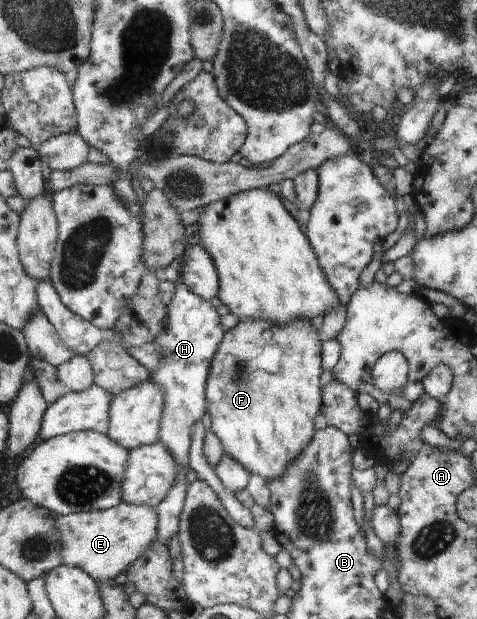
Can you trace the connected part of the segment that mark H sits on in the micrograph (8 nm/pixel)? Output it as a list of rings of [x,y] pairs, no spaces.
[[[179,276],[176,285],[176,296],[167,306],[167,319],[164,320],[164,330],[156,336],[164,348],[164,360],[158,366],[158,372],[151,372],[151,380],[164,388],[167,397],[167,407],[164,408],[163,423],[160,424],[160,441],[168,446],[168,452],[176,456],[180,462],[180,478],[168,498],[156,507],[159,516],[159,535],[157,539],[162,544],[170,544],[170,540],[179,532],[179,520],[184,512],[188,490],[188,470],[190,470],[190,444],[192,444],[192,430],[204,418],[207,412],[207,384],[212,372],[213,358],[224,340],[226,330],[222,326],[222,318],[218,310],[184,284]]]

